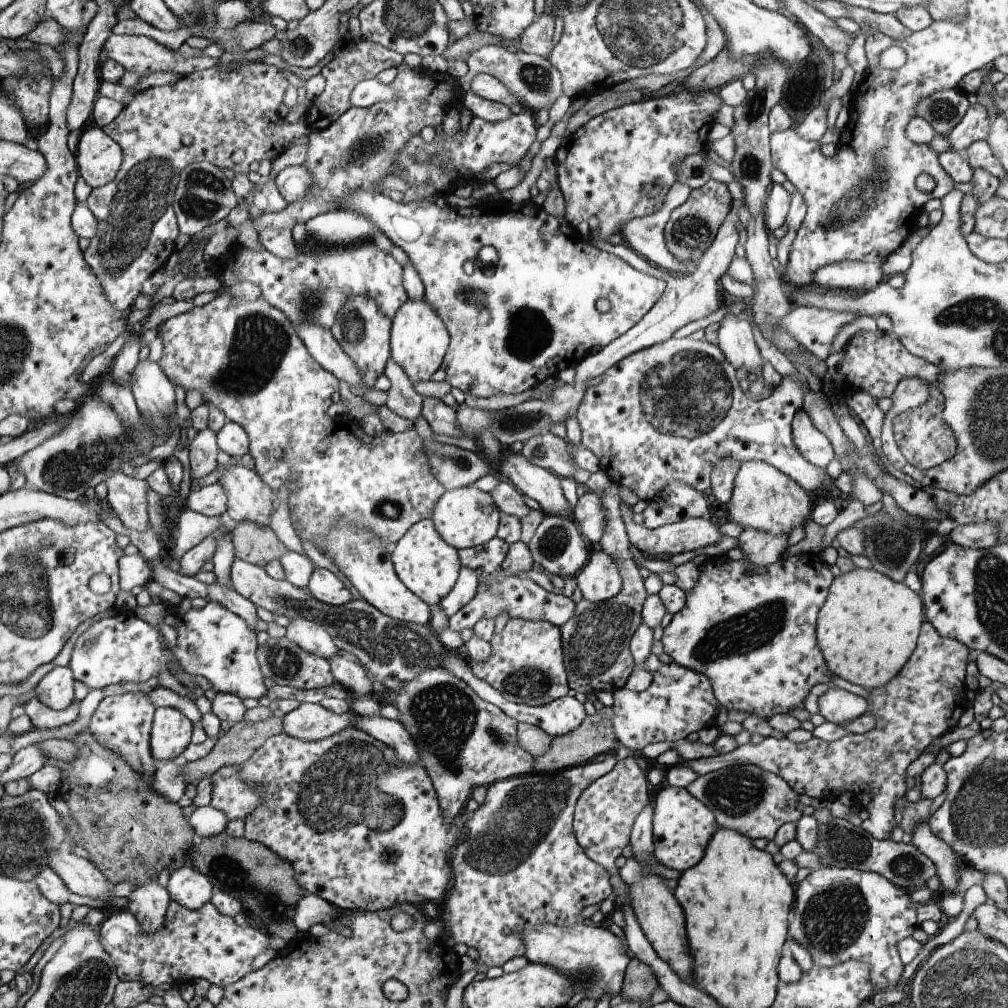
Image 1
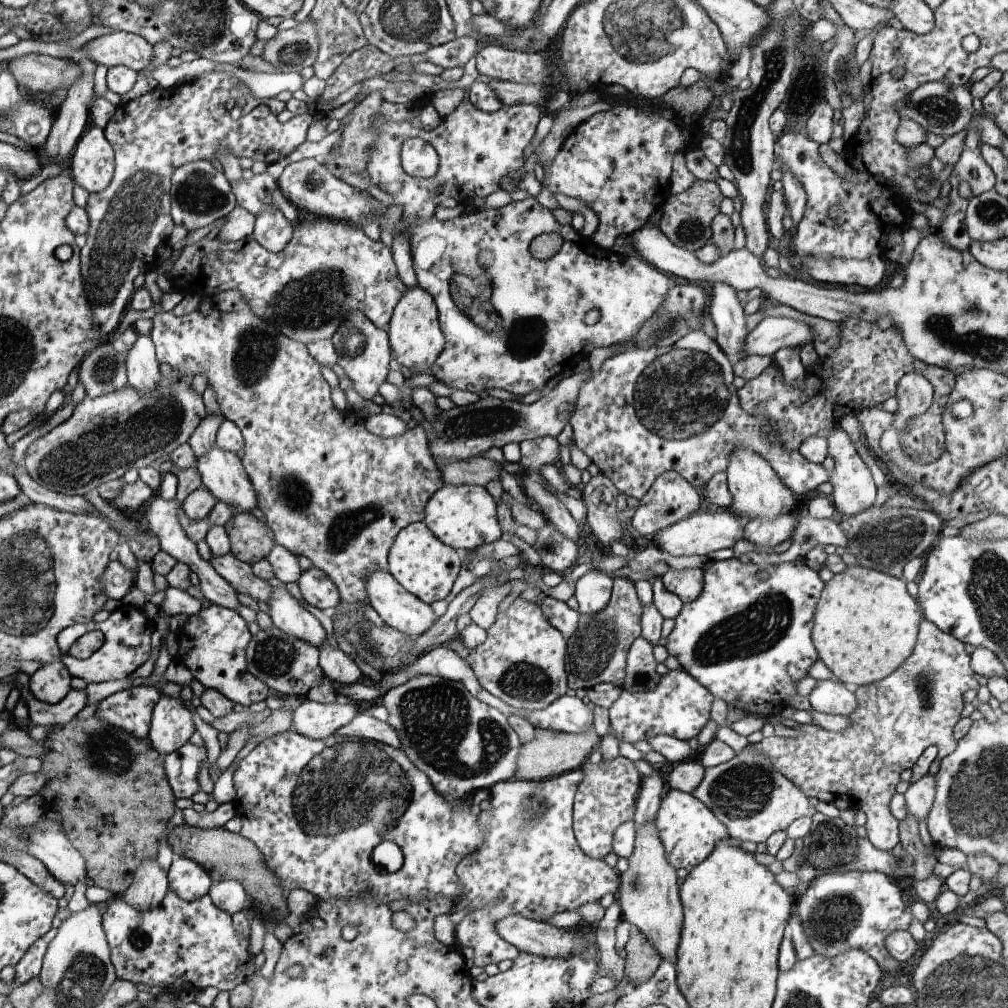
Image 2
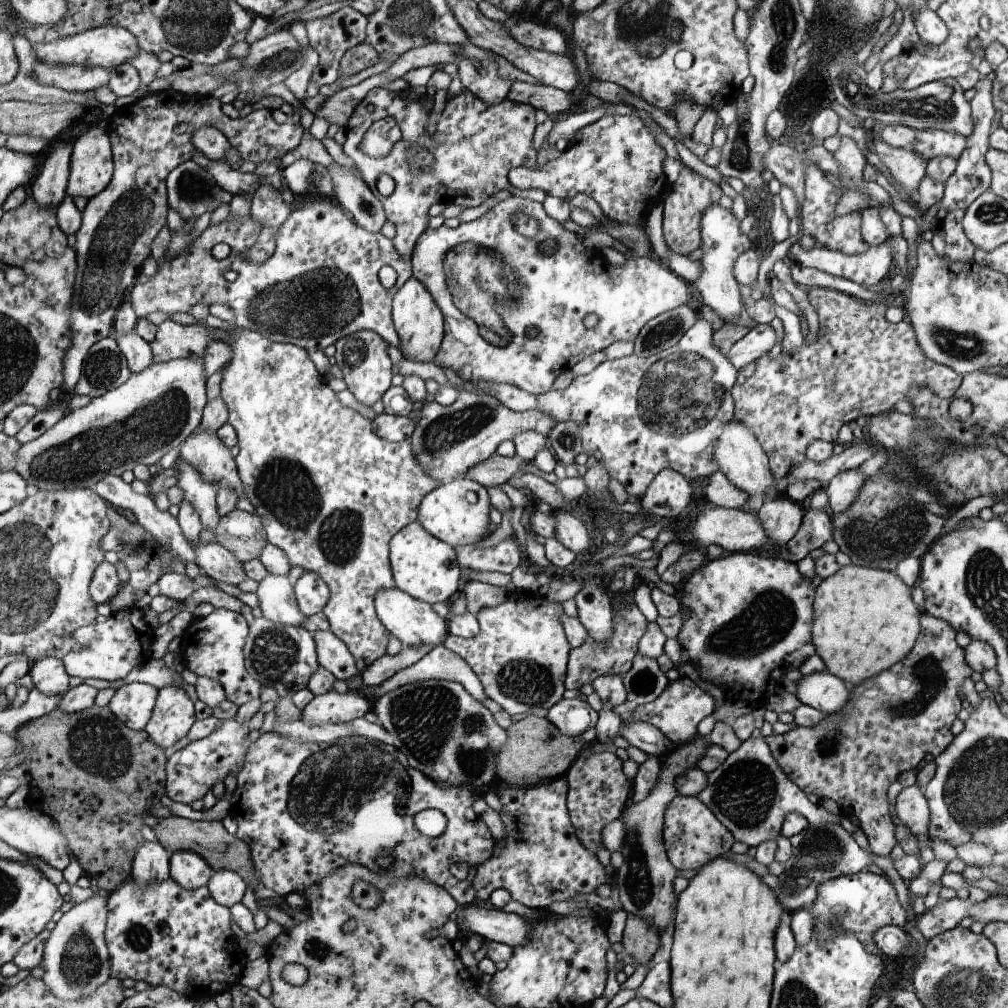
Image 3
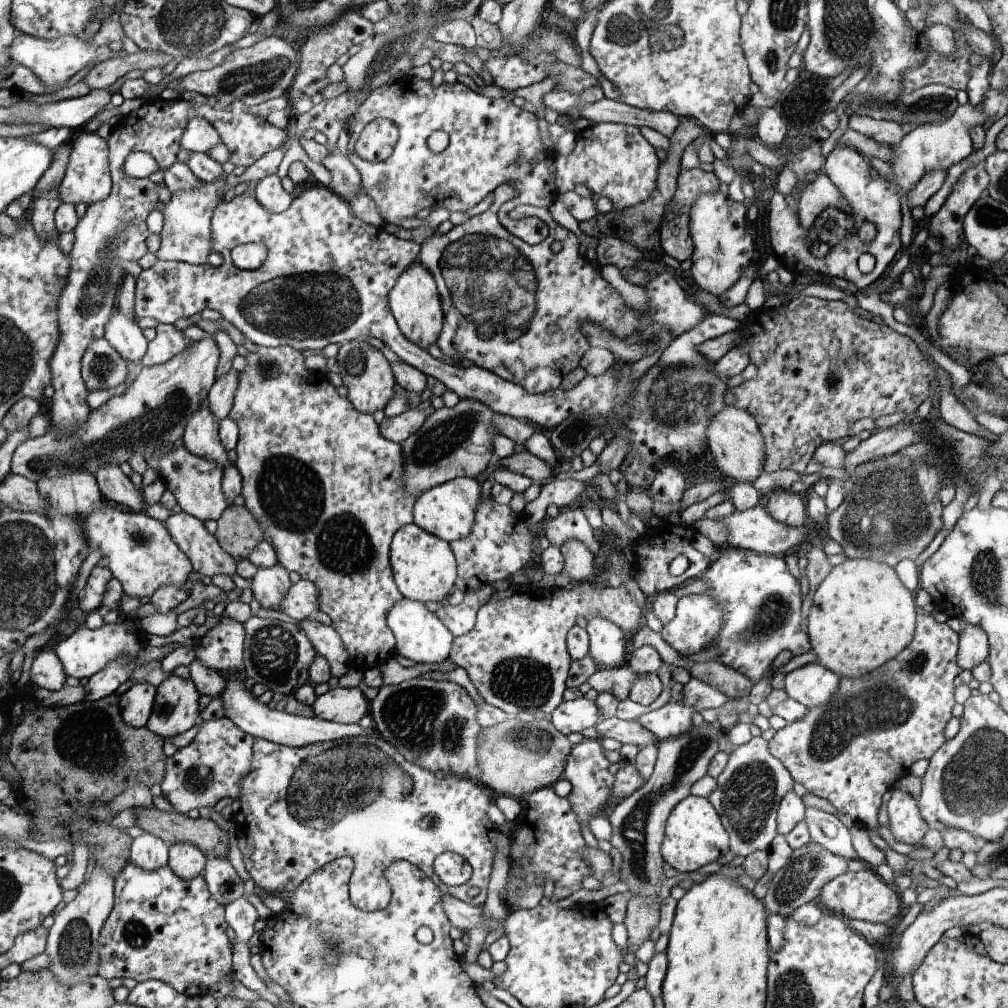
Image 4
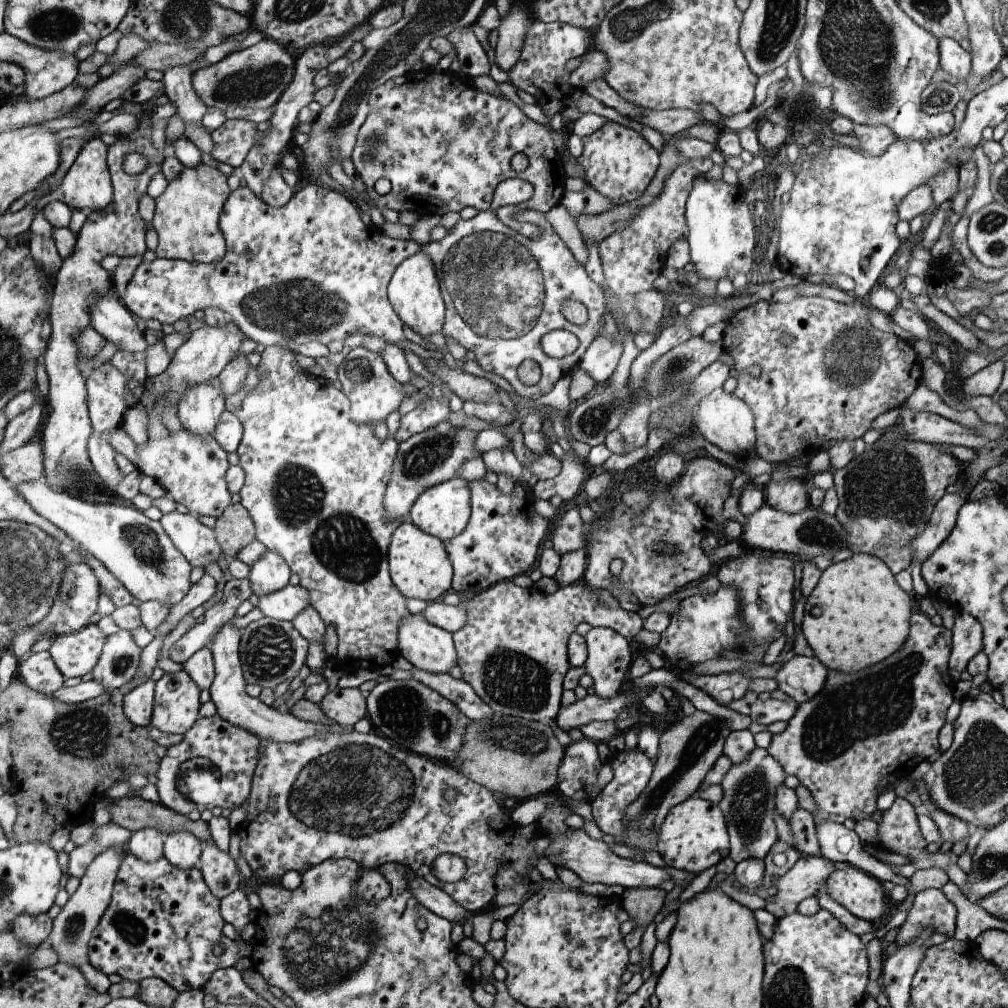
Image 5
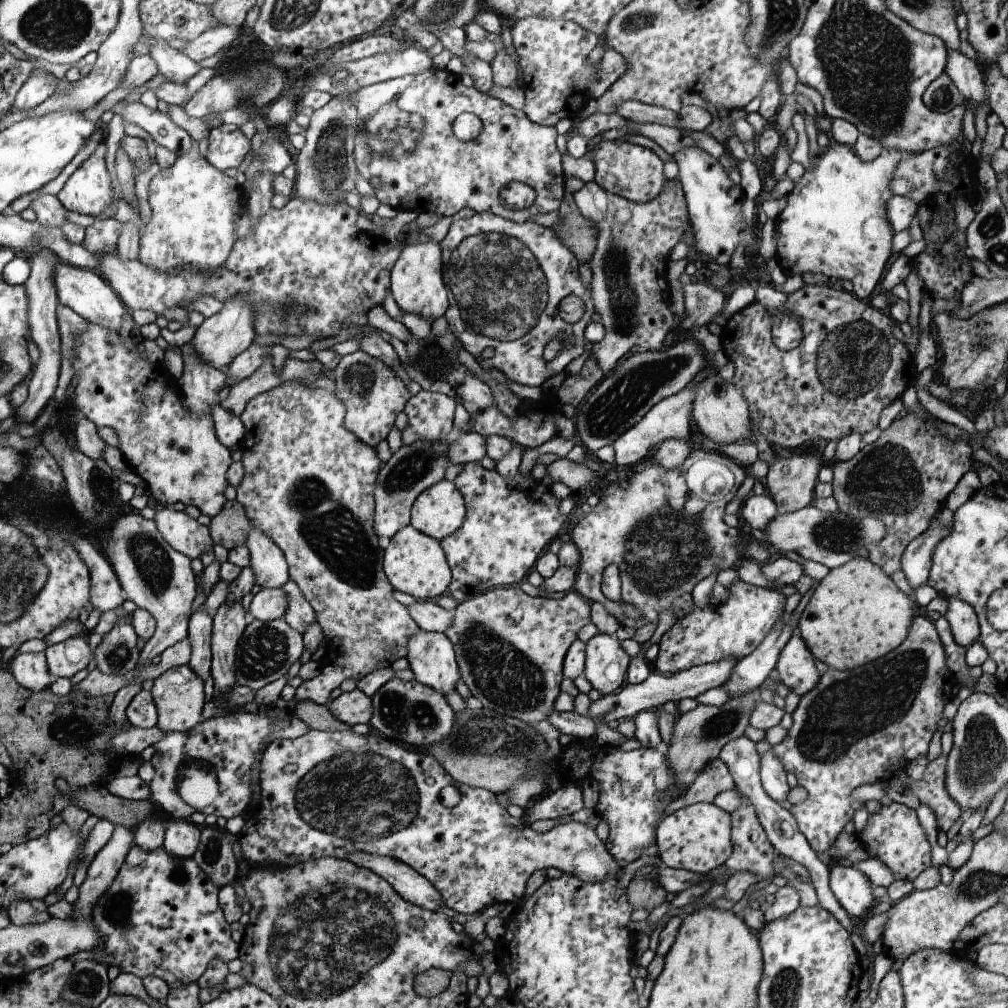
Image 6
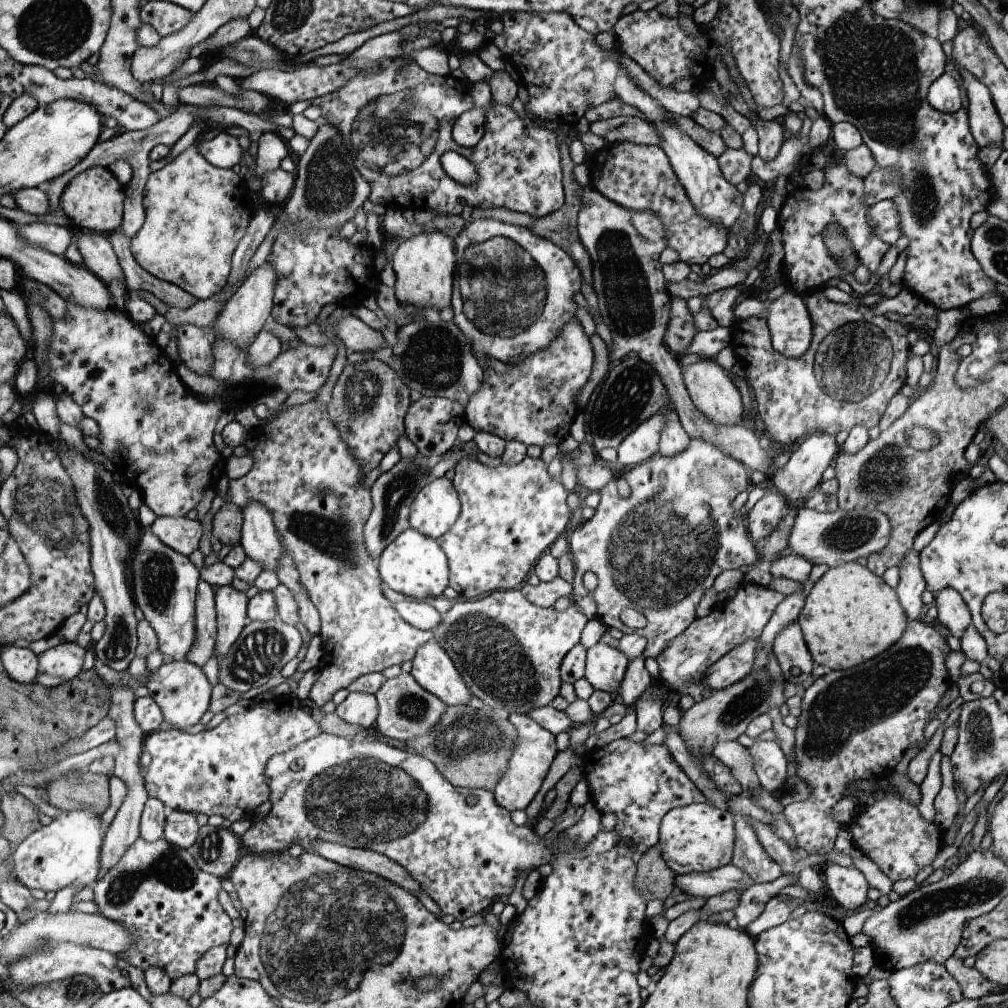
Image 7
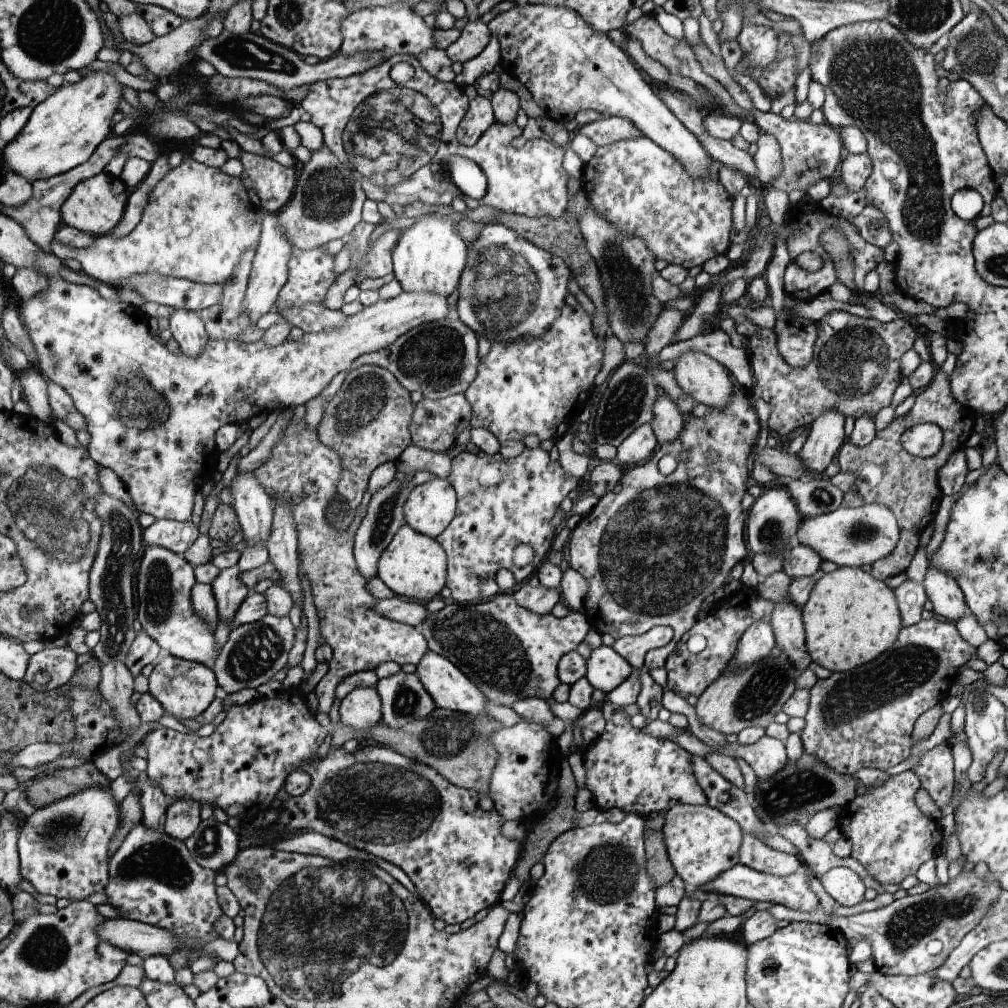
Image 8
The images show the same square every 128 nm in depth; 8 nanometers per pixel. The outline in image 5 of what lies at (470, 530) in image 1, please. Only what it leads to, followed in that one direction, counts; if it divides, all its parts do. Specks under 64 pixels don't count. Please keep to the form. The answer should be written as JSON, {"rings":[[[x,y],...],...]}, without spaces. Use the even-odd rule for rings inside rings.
{"rings":[[[454,477],[443,483],[431,486],[411,506],[408,512],[409,518],[417,527],[420,527],[420,530],[435,535],[436,538],[444,542],[458,537],[459,534],[464,532],[468,524],[470,524],[472,494],[469,484],[470,482],[465,479]]]}

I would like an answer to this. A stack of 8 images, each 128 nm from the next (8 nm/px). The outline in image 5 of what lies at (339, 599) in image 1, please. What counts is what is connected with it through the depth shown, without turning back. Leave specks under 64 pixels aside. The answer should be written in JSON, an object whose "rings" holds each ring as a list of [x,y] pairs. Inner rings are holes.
{"rings":[[[286,585],[278,593],[259,598],[258,608],[266,617],[292,622],[309,608],[309,590],[302,585]]]}

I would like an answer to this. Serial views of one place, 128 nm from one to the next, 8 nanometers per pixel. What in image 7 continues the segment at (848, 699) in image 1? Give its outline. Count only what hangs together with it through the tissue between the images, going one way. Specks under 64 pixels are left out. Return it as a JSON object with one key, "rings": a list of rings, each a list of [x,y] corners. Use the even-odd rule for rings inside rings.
{"rings":[[[798,621],[787,625],[774,639],[773,654],[778,659],[785,681],[800,686],[810,678],[814,660]]]}

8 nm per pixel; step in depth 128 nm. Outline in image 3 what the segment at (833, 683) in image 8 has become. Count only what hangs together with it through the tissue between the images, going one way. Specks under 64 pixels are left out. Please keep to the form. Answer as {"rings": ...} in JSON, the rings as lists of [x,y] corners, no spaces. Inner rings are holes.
{"rings":[[[924,611],[919,619],[920,634],[912,650],[900,662],[882,671],[875,678],[855,685],[842,710],[825,714],[825,718],[814,726],[798,726],[783,734],[764,738],[783,773],[802,792],[807,795],[816,794],[820,800],[831,798],[844,810],[852,810],[853,816],[860,822],[859,828],[867,836],[871,852],[878,856],[888,856],[897,844],[886,795],[890,784],[896,781],[904,770],[918,769],[926,754],[932,754],[936,758],[947,749],[955,737],[951,726],[962,709],[962,695],[974,710],[977,710],[983,701],[970,677],[973,670],[966,662],[965,650],[956,643],[958,632],[947,622]]]}

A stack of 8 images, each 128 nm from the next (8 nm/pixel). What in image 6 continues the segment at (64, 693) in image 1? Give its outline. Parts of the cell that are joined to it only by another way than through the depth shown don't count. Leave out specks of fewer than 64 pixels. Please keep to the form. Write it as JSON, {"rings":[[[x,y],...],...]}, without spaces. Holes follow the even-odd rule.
{"rings":[[[44,651],[18,654],[9,662],[8,668],[16,680],[30,692],[50,690],[52,682],[57,680],[57,676],[46,666]]]}

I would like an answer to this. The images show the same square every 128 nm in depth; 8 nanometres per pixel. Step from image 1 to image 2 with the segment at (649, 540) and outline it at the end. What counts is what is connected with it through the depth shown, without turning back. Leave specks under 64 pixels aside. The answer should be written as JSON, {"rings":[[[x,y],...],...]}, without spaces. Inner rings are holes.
{"rings":[[[718,509],[717,512],[698,511],[658,532],[654,544],[664,554],[672,556],[708,555],[717,550],[733,548],[738,541],[744,540],[744,527],[740,525],[740,517],[731,509]]]}

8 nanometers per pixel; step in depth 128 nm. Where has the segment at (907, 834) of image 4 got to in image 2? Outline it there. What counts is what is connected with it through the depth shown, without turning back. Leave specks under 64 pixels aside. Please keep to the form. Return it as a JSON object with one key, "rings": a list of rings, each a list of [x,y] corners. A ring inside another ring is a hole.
{"rings":[[[927,774],[918,782],[910,784],[908,790],[904,793],[905,806],[908,816],[914,816],[916,822],[920,822],[931,812],[934,803],[934,794],[936,794],[935,776]]]}

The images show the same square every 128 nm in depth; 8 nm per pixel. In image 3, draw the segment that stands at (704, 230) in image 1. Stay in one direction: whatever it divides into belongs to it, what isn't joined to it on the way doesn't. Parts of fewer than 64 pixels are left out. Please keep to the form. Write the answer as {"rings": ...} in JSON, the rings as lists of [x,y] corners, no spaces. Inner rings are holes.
{"rings":[[[686,165],[683,166],[678,179],[673,183],[673,189],[663,202],[663,236],[669,248],[675,253],[690,255],[703,244],[701,234],[703,214],[712,204],[718,204],[718,200],[722,198],[722,190],[720,185],[702,177]]]}

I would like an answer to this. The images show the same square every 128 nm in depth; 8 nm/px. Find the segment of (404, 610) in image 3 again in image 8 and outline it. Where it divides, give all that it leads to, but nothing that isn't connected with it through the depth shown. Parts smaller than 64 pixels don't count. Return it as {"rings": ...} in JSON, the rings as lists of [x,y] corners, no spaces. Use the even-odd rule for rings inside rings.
{"rings":[[[428,650],[422,660],[416,665],[415,673],[424,685],[424,688],[428,691],[428,694],[436,702],[436,706],[441,709],[460,711],[461,713],[468,713],[478,718],[488,715],[484,709],[486,702],[488,702],[486,695],[448,658],[436,654],[432,650]]]}

